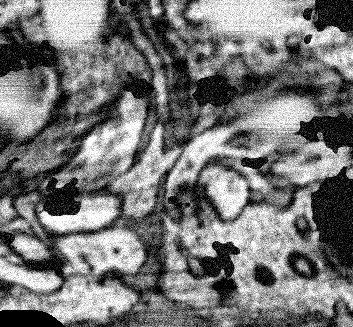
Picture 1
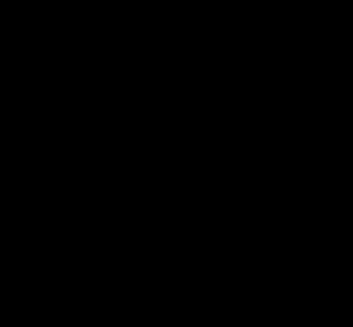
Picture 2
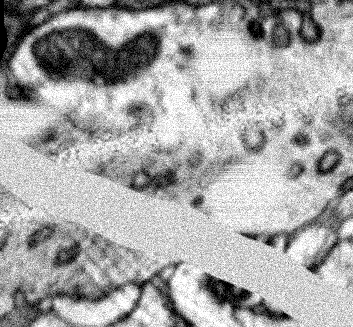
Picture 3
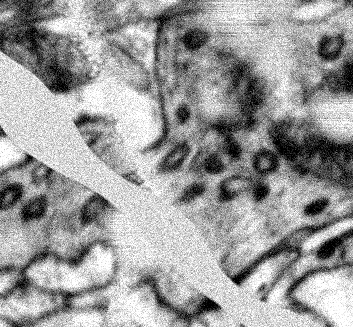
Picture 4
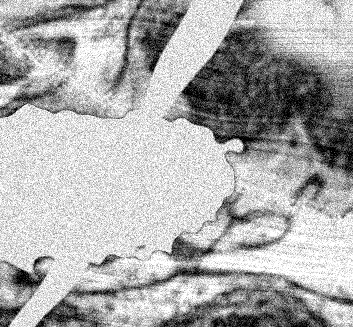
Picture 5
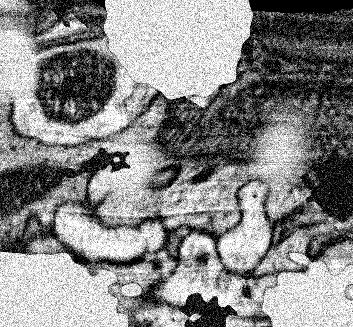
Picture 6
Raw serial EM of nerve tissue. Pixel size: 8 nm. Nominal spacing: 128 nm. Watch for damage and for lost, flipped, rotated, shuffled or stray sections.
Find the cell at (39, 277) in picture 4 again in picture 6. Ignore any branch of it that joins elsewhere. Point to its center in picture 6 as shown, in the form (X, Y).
(76, 228)

